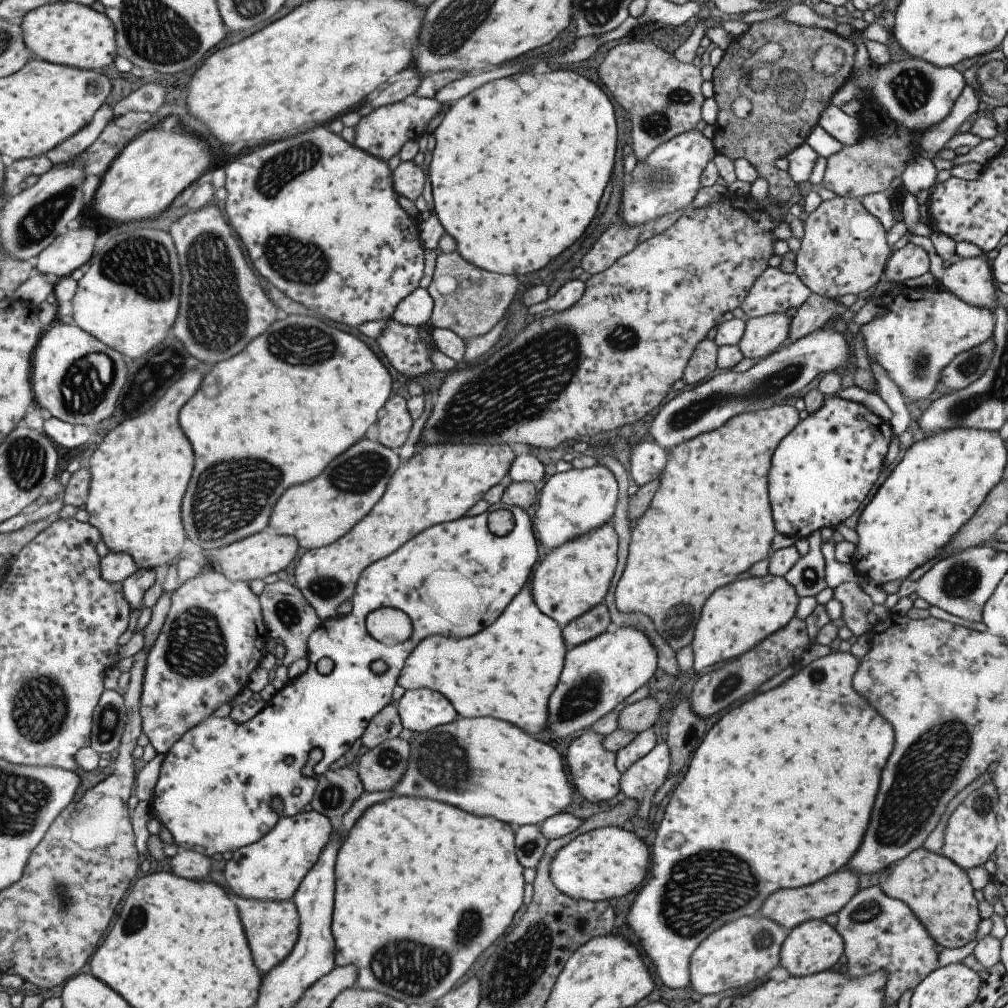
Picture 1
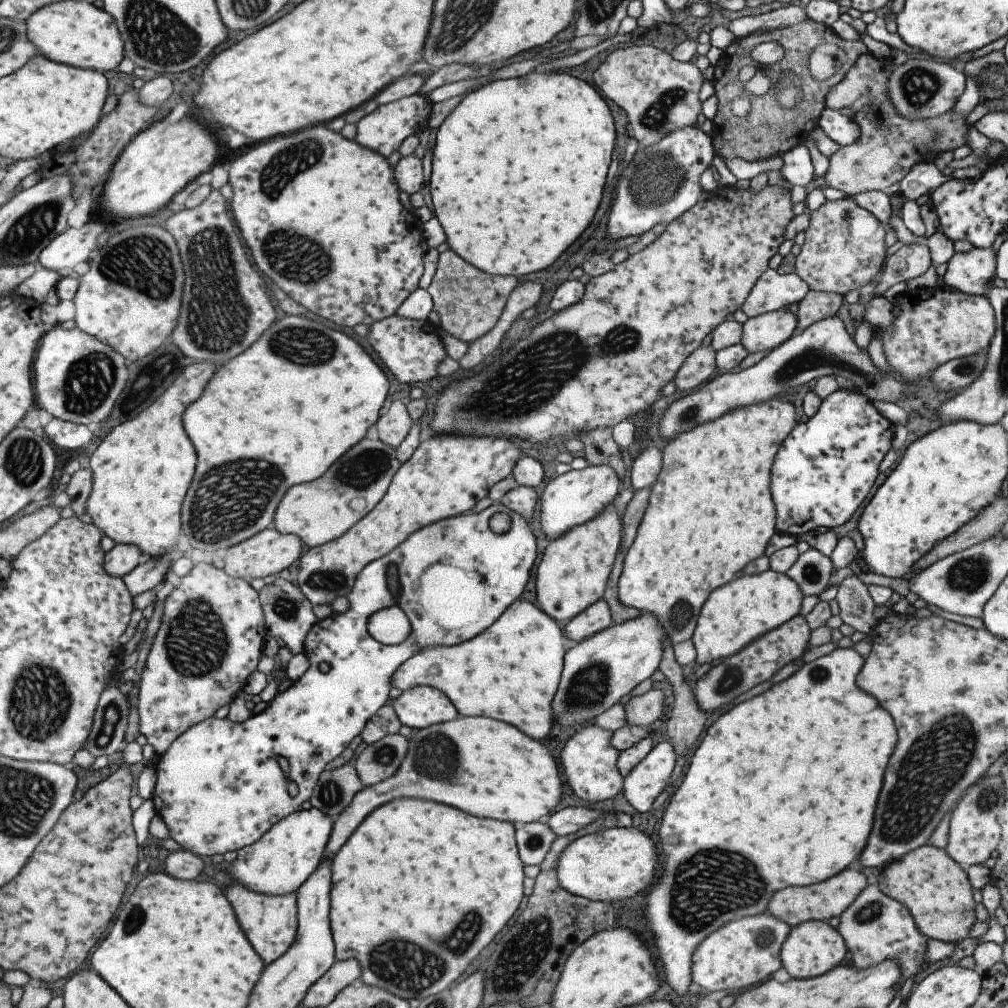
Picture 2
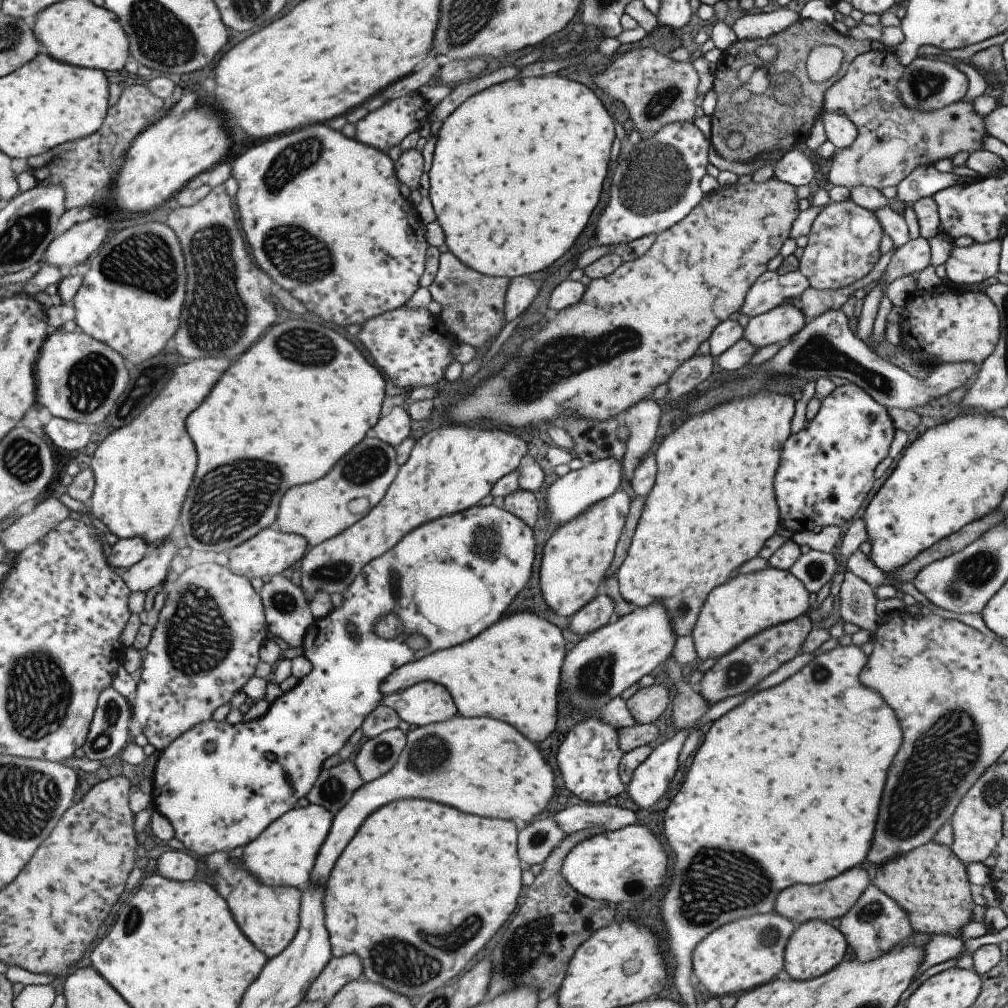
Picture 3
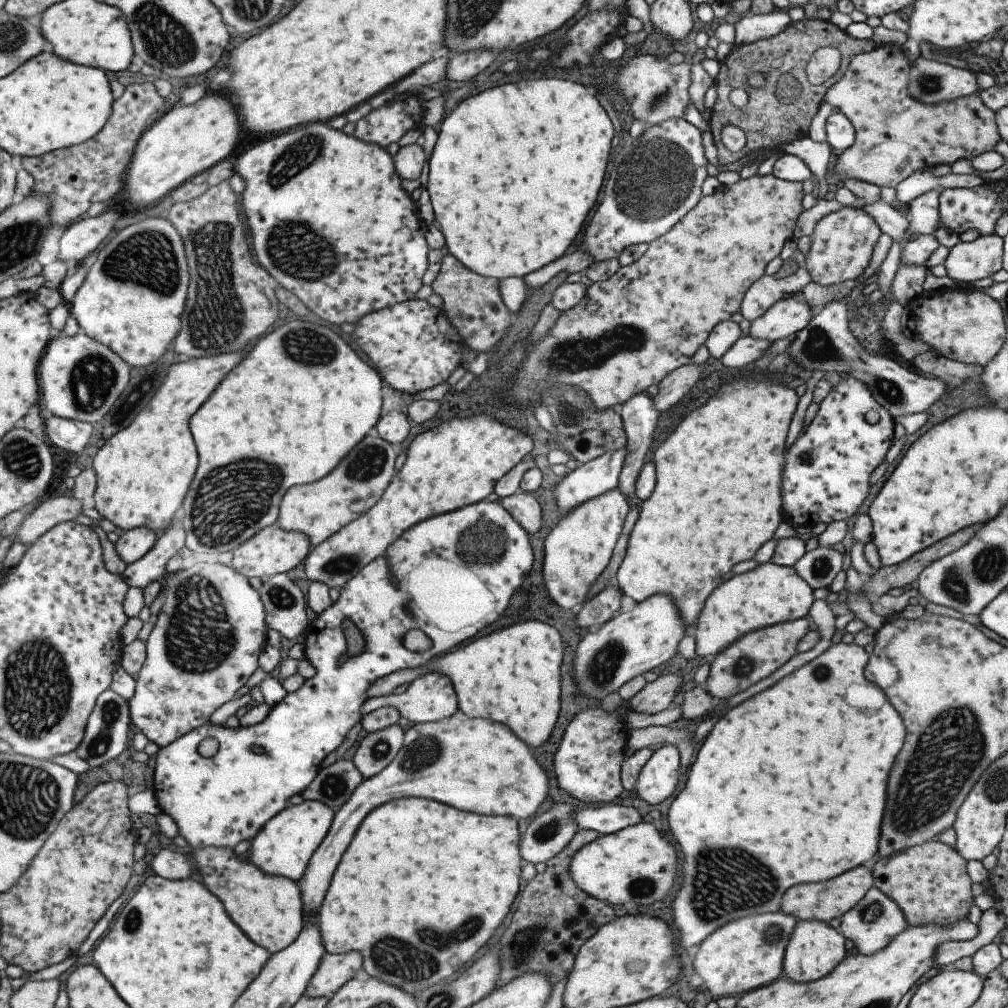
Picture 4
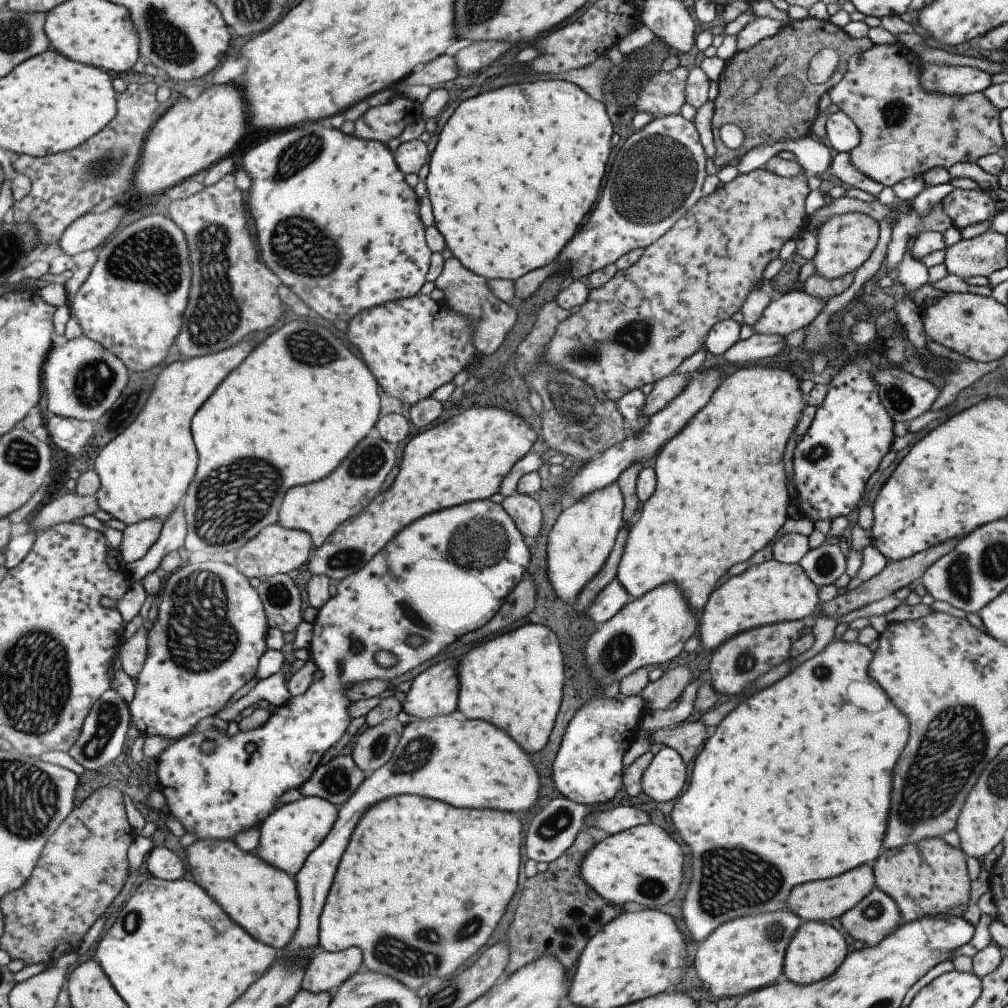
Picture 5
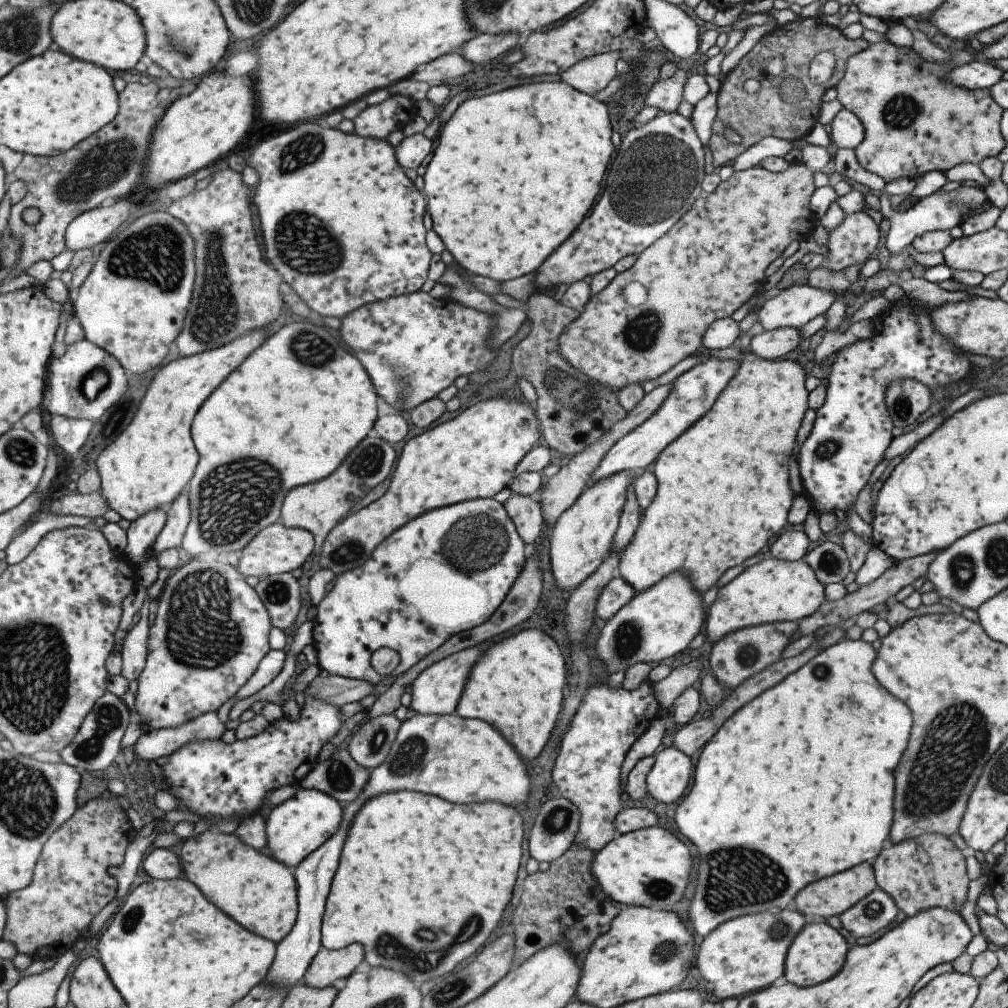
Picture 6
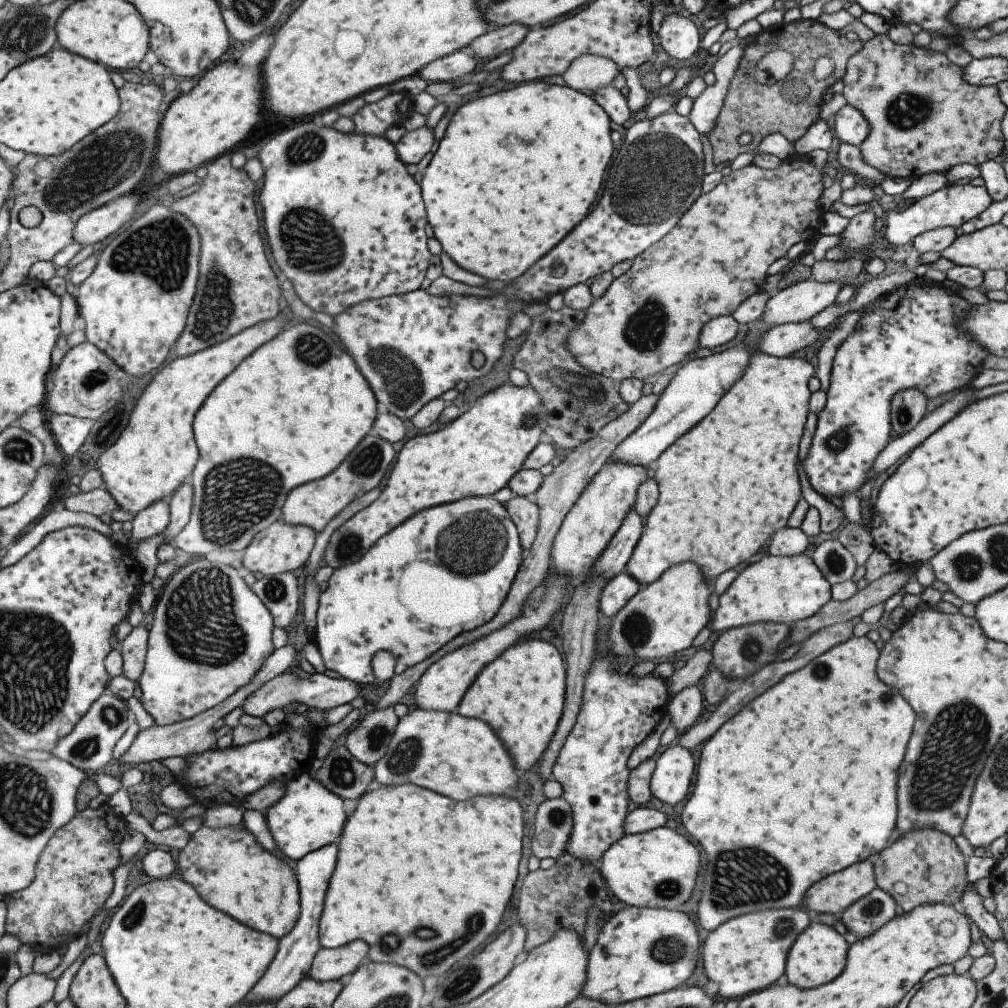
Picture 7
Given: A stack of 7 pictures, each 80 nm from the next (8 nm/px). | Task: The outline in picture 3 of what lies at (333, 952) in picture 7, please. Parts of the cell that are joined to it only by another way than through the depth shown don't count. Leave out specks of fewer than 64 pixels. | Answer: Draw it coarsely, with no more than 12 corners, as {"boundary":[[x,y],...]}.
{"boundary":[[355,954],[331,960],[304,1000],[327,1005],[345,984],[361,978]]}

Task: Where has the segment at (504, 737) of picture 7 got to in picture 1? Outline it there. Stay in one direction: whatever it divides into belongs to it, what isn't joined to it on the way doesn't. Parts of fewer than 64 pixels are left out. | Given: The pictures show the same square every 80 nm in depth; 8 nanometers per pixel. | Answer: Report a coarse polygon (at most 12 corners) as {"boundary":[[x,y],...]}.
{"boundary":[[529,582],[468,638],[423,638],[397,685],[460,718],[545,728],[562,630]]}

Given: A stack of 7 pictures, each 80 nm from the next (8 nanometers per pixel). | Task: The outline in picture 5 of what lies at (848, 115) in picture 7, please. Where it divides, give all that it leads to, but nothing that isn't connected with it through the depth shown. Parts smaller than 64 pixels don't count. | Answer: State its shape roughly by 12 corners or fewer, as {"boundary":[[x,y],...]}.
{"boundary":[[841,111],[827,115],[824,143],[837,153],[859,143],[857,128]]}

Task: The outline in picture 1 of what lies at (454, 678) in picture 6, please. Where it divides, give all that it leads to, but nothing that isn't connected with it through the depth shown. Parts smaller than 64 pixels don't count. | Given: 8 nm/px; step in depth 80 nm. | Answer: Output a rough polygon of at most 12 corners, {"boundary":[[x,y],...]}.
{"boundary":[[430,689],[394,704],[402,727],[425,733],[459,718]]}

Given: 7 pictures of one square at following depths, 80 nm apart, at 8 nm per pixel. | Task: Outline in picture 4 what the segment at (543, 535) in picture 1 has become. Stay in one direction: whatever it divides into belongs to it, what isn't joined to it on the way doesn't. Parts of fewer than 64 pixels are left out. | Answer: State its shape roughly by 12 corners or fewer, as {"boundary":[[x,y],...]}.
{"boundary":[[625,448],[579,464],[553,490],[559,515],[617,488]]}

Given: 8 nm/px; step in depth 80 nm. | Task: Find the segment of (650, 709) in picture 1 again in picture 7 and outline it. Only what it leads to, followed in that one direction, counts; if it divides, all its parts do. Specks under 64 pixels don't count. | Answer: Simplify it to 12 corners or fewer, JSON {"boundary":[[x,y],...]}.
{"boundary":[[709,650],[695,654],[663,679],[669,700],[691,688],[711,665]]}

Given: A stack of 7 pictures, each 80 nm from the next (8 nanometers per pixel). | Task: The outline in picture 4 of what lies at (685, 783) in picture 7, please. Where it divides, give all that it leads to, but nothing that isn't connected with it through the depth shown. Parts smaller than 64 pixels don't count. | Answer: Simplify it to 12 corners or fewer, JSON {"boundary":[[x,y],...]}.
{"boundary":[[663,744],[641,766],[632,795],[659,804],[679,784],[680,755]]}

